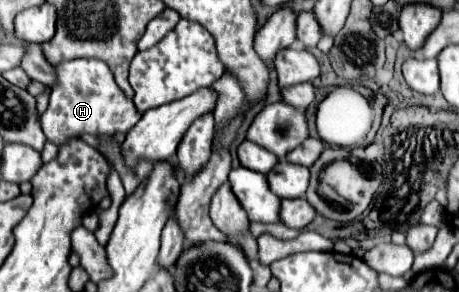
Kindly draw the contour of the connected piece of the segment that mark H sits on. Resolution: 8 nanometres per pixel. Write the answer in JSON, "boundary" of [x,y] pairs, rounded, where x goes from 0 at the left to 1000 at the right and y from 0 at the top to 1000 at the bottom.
{"boundary":[[[207,199],[137,205],[120,226],[124,281],[111,295],[111,342],[102,377],[89,390],[89,438],[107,486],[137,500],[155,473],[176,459],[198,466],[246,466],[255,452],[277,459],[312,390],[285,342],[272,336],[268,308],[251,288],[233,219]]]}

